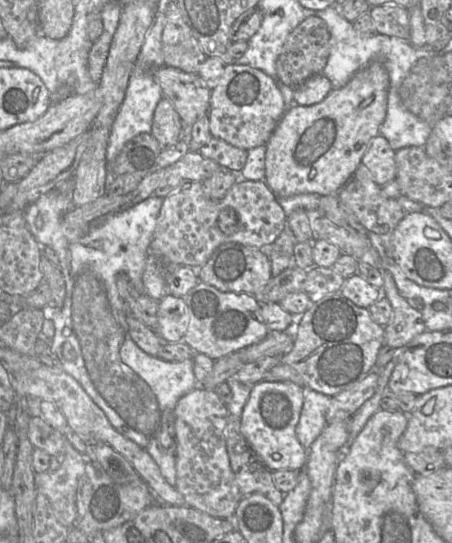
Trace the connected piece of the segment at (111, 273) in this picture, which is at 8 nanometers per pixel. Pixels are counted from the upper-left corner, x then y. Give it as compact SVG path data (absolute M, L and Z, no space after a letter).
M53 188L52 190L43 194L40 198L38 198L35 202L27 206L24 210L25 220L28 226L29 231L35 238L35 240L40 244L42 247L51 247L59 258L59 268L62 271L62 275L65 280L66 286L66 296L64 300L63 306L59 310L49 311L49 315L54 323L55 333L51 341L49 341L49 346L52 352L59 358L60 362L62 363L63 370L71 375L79 384L83 387L86 393L91 397L94 403L105 413L106 417L108 418L111 425L124 437L128 438L129 440L138 444L141 448L147 451L153 460L158 465L162 476L165 480L173 487L176 487L176 434L175 434L175 427L174 427L174 409L178 402L178 400L184 396L185 394L189 393L193 389L196 389L199 386L196 377L194 375L194 364L192 359L186 359L180 362L169 362L160 359L159 357L151 356L141 350L135 342L132 340L129 334L129 328L127 324L127 315L126 315L126 303L121 298L117 285L116 285L116 278L119 273L126 273L131 283L133 284L134 288L137 292L144 294L144 286L142 281L142 275L144 271L144 267L146 264L146 259L149 256L149 246L153 239L153 233L156 227L157 218L161 210L161 206L163 203L163 198L158 197L156 195L152 195L145 199L144 201L133 205L128 208L122 208L121 210L113 213L112 215L106 215L103 217L107 217L105 221L99 225L92 226L87 230L73 230L68 228L64 222L63 217L64 215L75 206L72 202L72 194L70 193L62 193L61 191Z

